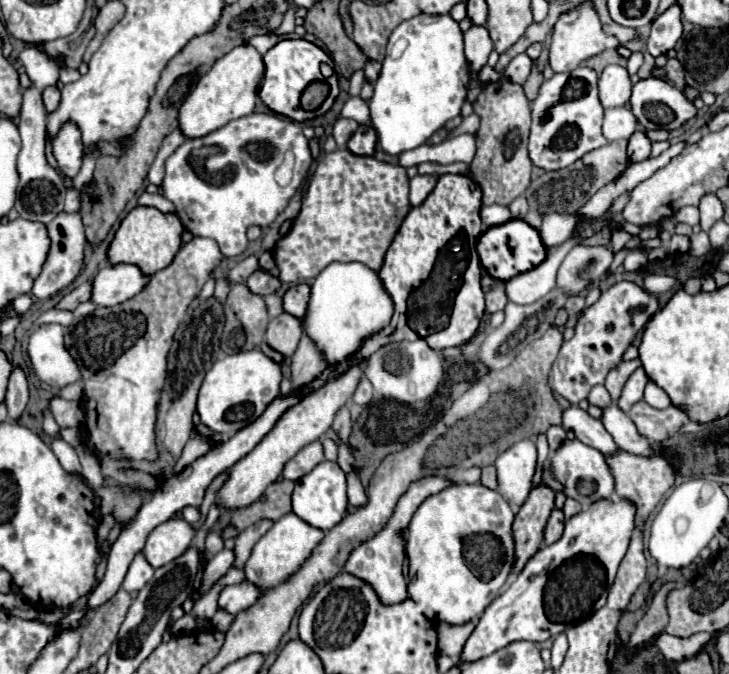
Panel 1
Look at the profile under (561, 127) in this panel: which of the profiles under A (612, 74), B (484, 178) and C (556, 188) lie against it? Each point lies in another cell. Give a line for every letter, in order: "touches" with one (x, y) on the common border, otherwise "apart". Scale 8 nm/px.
A: touches (598, 93)
B: touches (528, 138)
C: touches (575, 161)

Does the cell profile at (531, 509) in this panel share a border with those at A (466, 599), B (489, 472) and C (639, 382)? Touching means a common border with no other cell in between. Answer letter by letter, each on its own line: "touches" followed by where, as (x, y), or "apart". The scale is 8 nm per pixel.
A: touches (512, 542)
B: apart
C: apart

